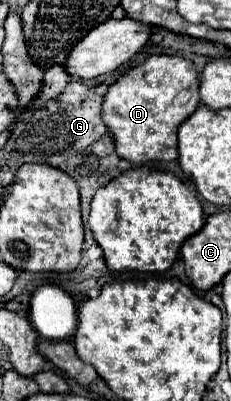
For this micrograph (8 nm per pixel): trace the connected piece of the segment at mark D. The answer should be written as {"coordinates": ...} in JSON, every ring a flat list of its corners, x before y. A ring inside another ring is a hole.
{"coordinates":[[151,55,108,87,102,103,102,119,115,135,117,155,129,163,175,161,177,127,199,107,199,73,189,59]]}

